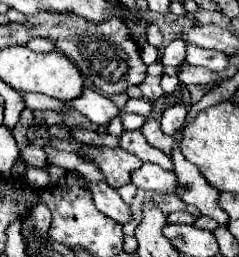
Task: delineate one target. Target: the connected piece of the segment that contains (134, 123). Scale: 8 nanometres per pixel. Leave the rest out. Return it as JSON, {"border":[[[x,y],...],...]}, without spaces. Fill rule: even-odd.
{"border":[[[120,114],[122,116],[122,124],[124,124],[124,130],[140,130],[142,124],[144,124],[144,116],[140,114]]]}

